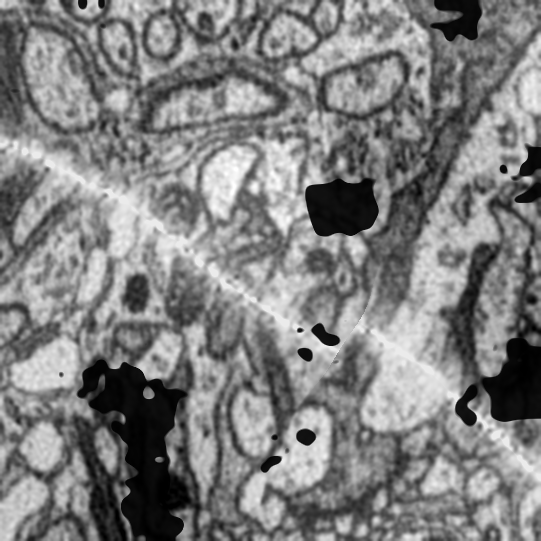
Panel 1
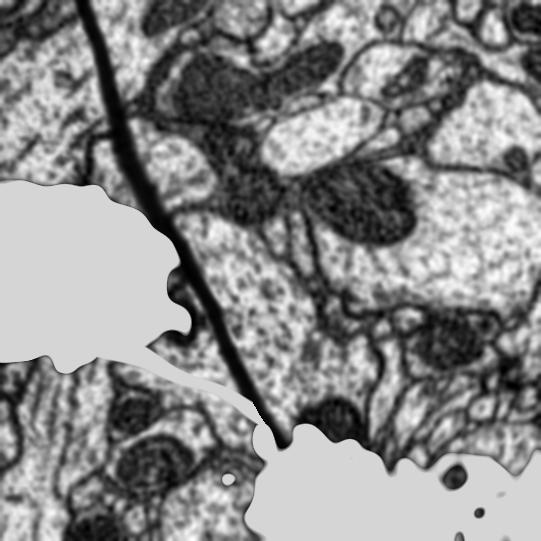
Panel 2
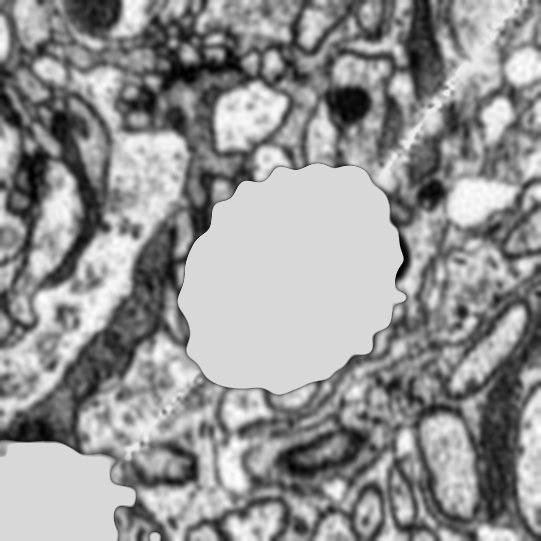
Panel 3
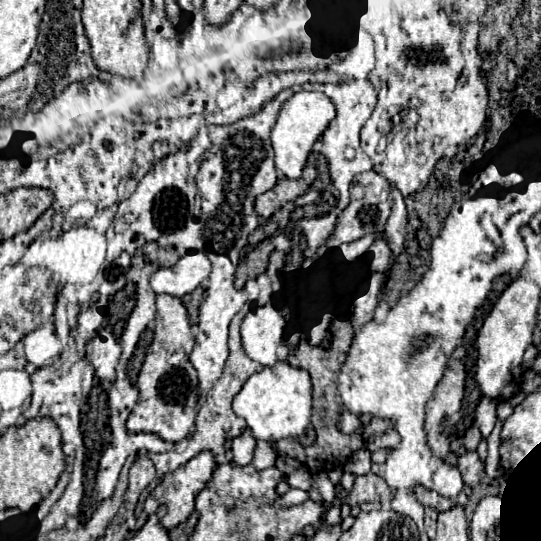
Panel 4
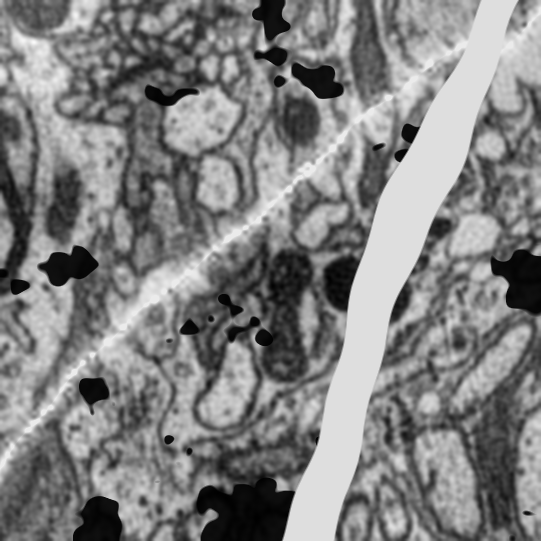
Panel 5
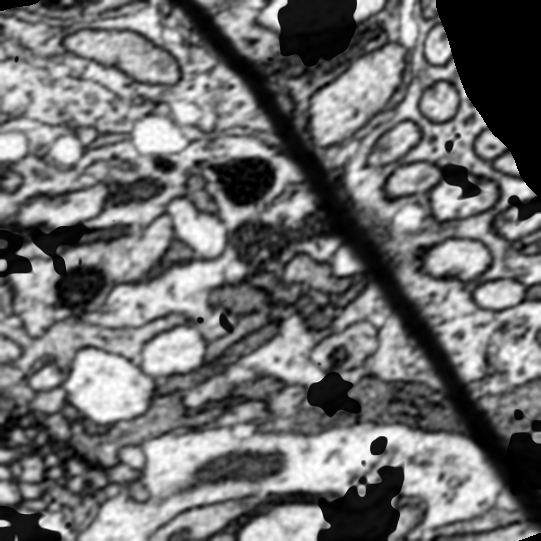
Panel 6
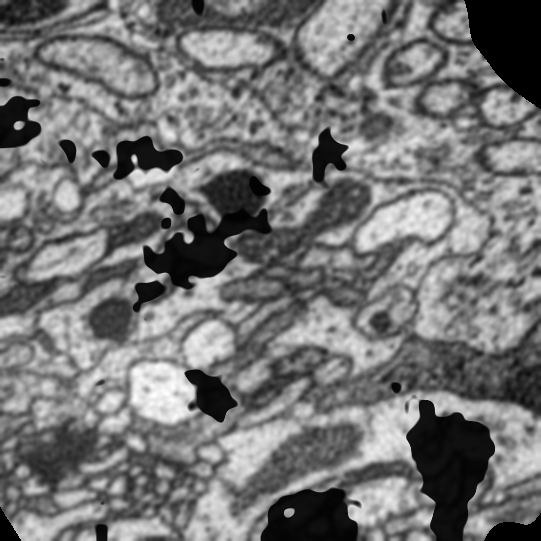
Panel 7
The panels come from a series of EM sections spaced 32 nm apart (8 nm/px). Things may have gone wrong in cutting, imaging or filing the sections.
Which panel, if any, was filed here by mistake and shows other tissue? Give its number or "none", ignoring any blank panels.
2

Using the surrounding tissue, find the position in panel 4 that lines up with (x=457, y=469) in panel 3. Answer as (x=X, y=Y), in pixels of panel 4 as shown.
(x=106, y=8)

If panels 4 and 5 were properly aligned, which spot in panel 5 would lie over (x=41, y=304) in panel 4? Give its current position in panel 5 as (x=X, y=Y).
(x=505, y=186)

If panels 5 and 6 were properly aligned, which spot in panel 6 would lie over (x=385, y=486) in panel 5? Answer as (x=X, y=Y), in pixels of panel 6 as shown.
(x=375, y=160)

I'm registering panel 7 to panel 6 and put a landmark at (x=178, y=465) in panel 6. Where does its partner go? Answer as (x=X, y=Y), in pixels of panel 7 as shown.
(x=258, y=456)

